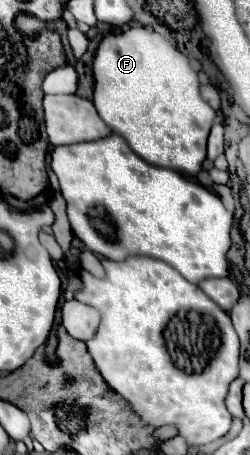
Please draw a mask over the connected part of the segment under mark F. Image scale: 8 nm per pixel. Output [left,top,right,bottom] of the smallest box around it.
[93,28,215,176]

